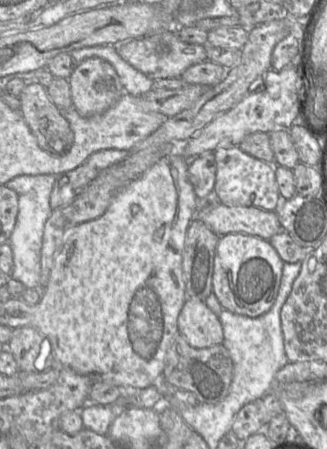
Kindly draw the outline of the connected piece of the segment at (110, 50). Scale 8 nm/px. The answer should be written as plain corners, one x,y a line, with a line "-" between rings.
98,45
75,49
70,52
74,68
88,58
98,57
109,62
116,70
124,91
132,96
141,96
153,90
153,81
126,62
114,45

